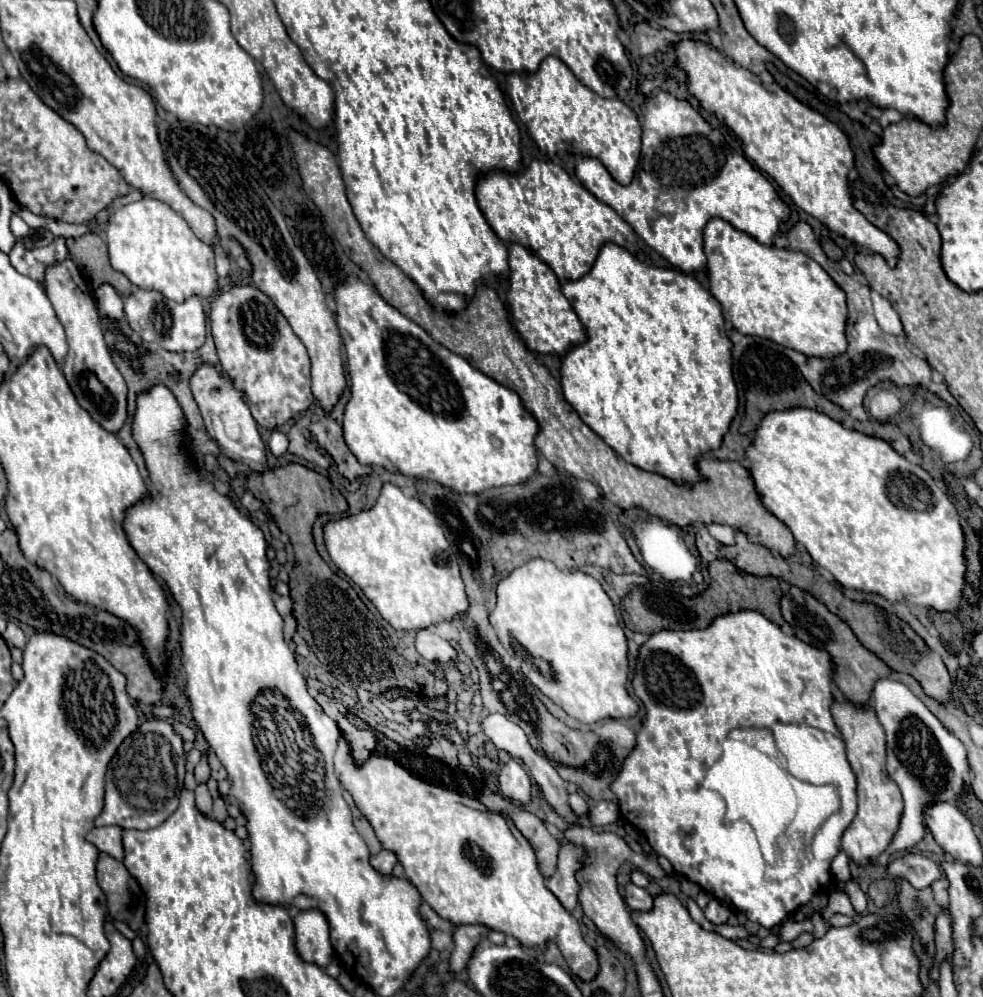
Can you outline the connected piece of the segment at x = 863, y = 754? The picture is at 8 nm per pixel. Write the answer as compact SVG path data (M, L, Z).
M836 701L832 705L832 715L834 715L836 727L840 729L844 737L850 767L858 779L858 813L852 825L844 831L842 851L856 865L866 867L874 859L878 859L886 851L886 847L892 843L900 825L904 805L902 805L898 785L890 779L886 771L886 737L872 709L858 709L850 701L846 703Z

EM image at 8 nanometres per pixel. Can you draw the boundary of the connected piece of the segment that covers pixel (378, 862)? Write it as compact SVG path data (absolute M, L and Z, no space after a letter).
M382 849L378 855L372 855L370 863L374 865L376 871L384 873L384 875L390 875L392 873L392 867L396 865L396 853L394 851L388 851L388 849Z

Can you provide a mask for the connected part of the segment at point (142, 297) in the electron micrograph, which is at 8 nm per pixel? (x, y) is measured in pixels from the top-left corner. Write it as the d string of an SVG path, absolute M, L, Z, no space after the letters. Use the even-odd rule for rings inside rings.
M134 289L132 295L124 299L124 311L126 311L130 327L148 345L154 345L154 347L160 347L160 349L166 349L166 351L198 351L206 341L206 313L204 313L202 303L200 303L198 297L190 297L184 303L176 303L176 301L168 301L164 295L160 295L156 291Z

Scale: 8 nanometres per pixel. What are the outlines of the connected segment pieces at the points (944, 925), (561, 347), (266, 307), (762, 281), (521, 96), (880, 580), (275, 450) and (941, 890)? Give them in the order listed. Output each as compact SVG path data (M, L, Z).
M942 911L936 919L936 967L930 973L934 981L940 977L938 967L942 959L952 961L952 917L948 911Z
M522 245L508 247L510 257L508 265L512 271L512 283L508 289L508 303L510 315L514 319L514 327L518 329L520 337L526 341L528 349L538 353L552 353L552 355L566 355L572 347L586 341L586 329L578 319L576 311L572 309L570 301L560 291L560 283L556 273L536 255L532 255Z
M236 285L230 291L222 291L210 309L210 325L214 343L218 349L218 359L234 383L234 389L240 391L252 411L252 417L264 429L276 429L286 423L290 417L306 411L314 397L310 391L310 357L302 341L294 335L292 327L288 325L286 317L276 309L276 305L256 287L250 285Z
M722 219L708 221L704 229L704 251L708 257L710 291L720 301L724 319L742 335L756 335L770 339L782 347L800 351L808 357L838 357L846 351L846 319L848 305L846 293L834 283L834 279L808 255L800 251L788 251L778 247L760 245L750 235L734 229Z
M556 57L544 59L536 73L508 75L506 91L528 133L532 125L530 135L542 153L548 157L560 153L594 157L620 185L628 185L632 181L638 167L642 131L636 113L620 99L604 99L596 95Z
M796 407L796 409L788 409L788 411L768 413L762 419L760 427L756 429L754 443L750 445L746 457L752 463L750 473L756 481L756 489L762 495L762 501L764 501L766 509L790 527L792 535L796 537L798 543L802 543L808 549L814 563L824 567L826 571L830 571L840 585L844 585L846 589L858 589L858 591L864 591L864 593L878 593L878 595L882 595L884 599L888 599L892 603L902 601L902 603L910 603L910 605L930 607L930 609L936 609L936 611L956 611L956 609L960 609L962 591L964 591L964 585L966 585L966 557L964 557L966 545L964 545L964 531L962 531L962 525L960 525L960 515L958 515L956 507L950 503L948 495L944 493L944 483L930 477L922 467L912 465L908 459L898 455L886 441L882 441L878 437L868 437L868 435L862 435L862 433L850 431L850 429L842 427L840 423L832 421L824 413Z
M272 431L272 437L270 437L270 451L274 457L280 457L282 453L286 453L288 449L288 437L282 433L282 431Z
M938 879L932 883L932 891L934 891L934 899L940 905L940 909L948 907L948 879Z

